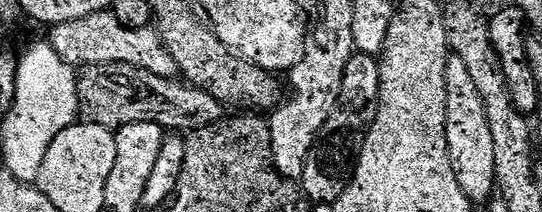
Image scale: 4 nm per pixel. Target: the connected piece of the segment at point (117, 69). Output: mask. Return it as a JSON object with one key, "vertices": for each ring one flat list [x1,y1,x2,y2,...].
{"vertices":[[88,65,78,74,75,82,75,96,77,98,77,109,84,122,93,125,103,125,106,129,117,131,123,125,133,123,157,123,165,131,171,129,204,129,207,125,214,125,216,121,224,116,224,106,213,99,205,91,183,83,183,86,174,85,174,80,166,77,158,77,152,73,144,73,131,65]]}

